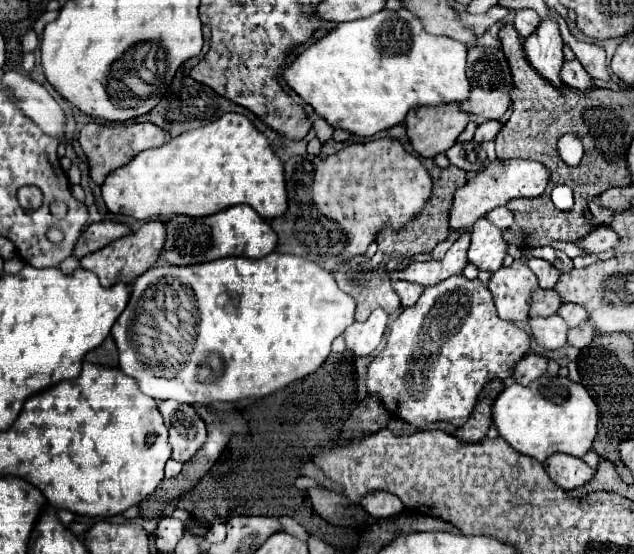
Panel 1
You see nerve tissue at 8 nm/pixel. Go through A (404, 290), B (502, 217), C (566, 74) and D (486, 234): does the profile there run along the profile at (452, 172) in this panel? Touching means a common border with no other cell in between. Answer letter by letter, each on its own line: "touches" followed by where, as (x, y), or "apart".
A: apart
B: apart
C: apart
D: apart

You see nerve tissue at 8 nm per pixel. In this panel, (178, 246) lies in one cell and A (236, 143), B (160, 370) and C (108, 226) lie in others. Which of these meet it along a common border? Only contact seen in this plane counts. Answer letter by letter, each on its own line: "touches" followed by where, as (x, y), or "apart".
A: touches (219, 211)
B: touches (221, 258)
C: apart

